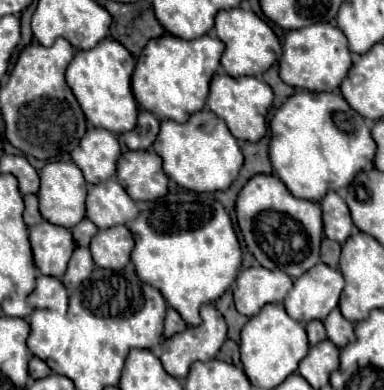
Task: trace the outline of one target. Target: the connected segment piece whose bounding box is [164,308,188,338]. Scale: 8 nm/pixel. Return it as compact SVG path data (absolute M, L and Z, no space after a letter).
M168 308L168 314L166 314L166 328L164 328L164 336L172 336L180 330L184 330L188 324L182 320L182 316L174 310L174 308Z

